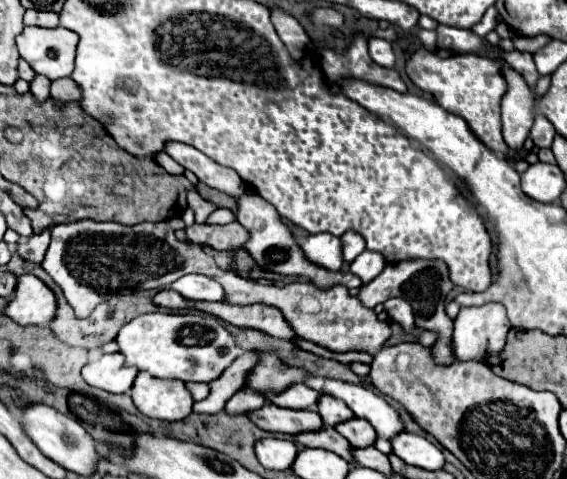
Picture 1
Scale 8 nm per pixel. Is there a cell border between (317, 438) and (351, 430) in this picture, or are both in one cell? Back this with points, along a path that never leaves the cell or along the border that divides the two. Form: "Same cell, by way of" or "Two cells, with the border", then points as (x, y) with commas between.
Two cells, with the border (334, 427), (335, 431), (337, 431), (337, 433), (340, 433), (340, 436), (343, 436), (348, 441), (348, 444), (351, 444), (354, 448)

